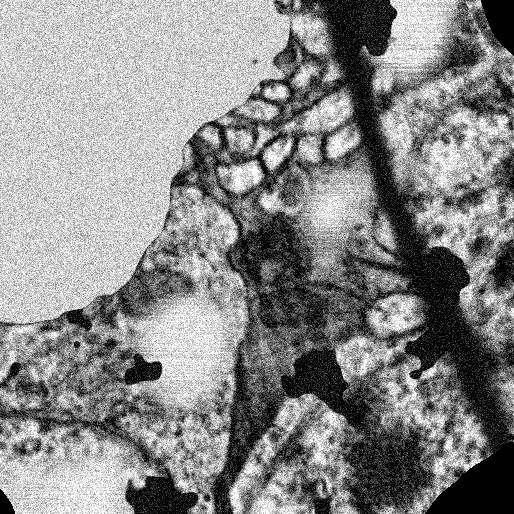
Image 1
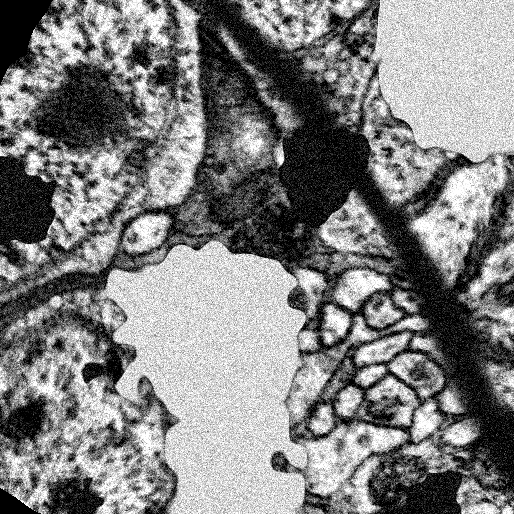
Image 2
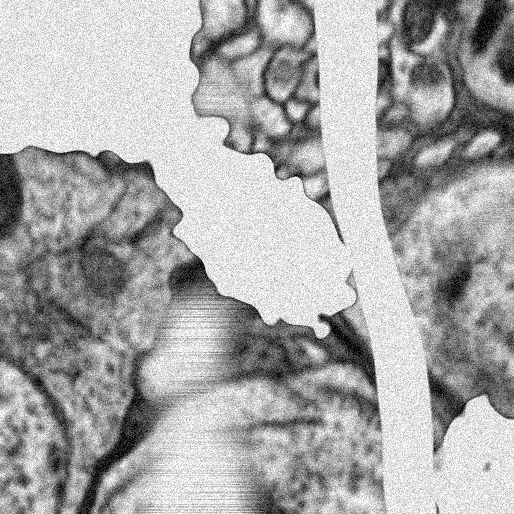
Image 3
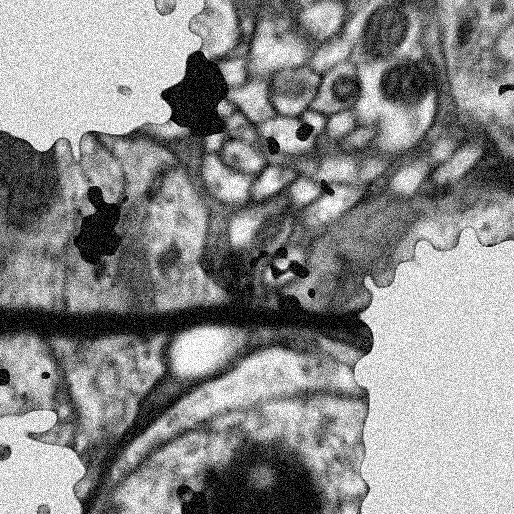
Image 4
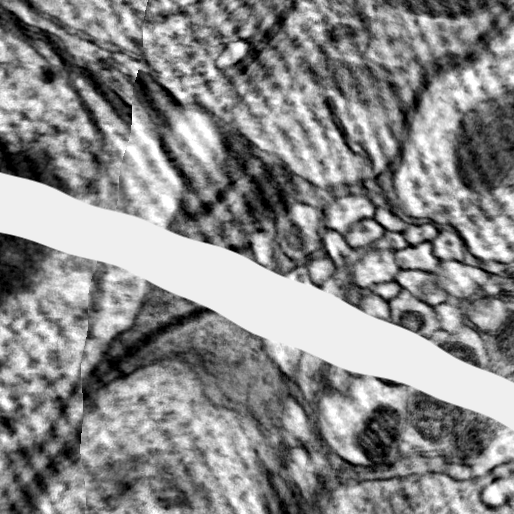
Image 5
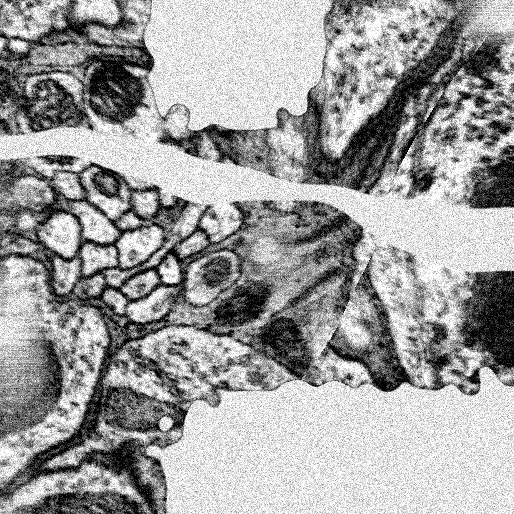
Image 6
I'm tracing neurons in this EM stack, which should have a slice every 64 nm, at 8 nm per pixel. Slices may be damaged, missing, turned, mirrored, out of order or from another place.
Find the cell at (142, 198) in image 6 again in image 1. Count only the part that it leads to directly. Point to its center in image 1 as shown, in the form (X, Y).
(308, 75)

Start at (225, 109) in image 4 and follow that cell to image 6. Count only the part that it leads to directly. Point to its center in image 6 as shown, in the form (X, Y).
(94, 285)

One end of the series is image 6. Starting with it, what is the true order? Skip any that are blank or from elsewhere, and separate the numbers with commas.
6, 5, 4, 3, 2, 1

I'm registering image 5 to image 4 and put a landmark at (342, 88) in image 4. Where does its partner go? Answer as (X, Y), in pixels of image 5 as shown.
(415, 320)

